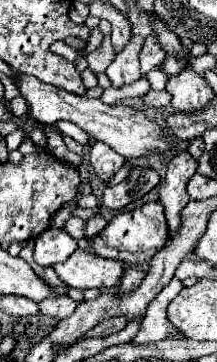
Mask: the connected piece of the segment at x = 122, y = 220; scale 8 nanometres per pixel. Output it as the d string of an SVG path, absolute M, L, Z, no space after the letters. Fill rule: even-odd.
M149 202L137 210L127 210L113 216L113 220L105 226L105 230L93 238L93 250L97 256L141 266L149 262L151 256L167 244L167 238L169 230L167 230L167 220L163 216L163 206L159 202Z

